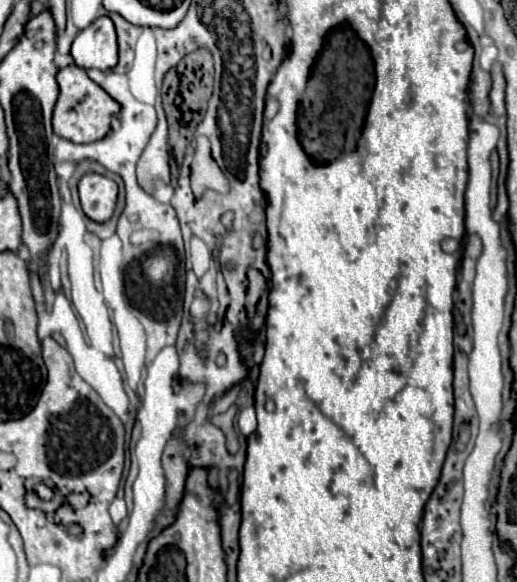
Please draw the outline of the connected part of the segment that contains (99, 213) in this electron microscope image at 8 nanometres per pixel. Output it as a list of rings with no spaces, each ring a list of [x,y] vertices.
[[[85,174],[79,182],[83,212],[95,222],[107,222],[113,216],[117,194],[117,184],[101,174]]]

